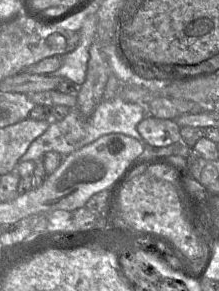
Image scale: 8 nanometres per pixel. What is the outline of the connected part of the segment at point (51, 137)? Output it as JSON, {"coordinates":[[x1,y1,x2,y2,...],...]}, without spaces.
{"coordinates":[[116,95,111,100,103,100,89,117,84,117,76,105,75,108,69,108,69,113,61,121,50,122,48,129,32,142,26,153,20,157,18,164,24,161,35,162,38,159,43,159,43,156,50,151,65,157,96,141,101,136,112,133,132,137,144,147,144,144,148,143,139,134,137,125,146,116,150,116,147,115,146,105,126,102,120,95]]}

